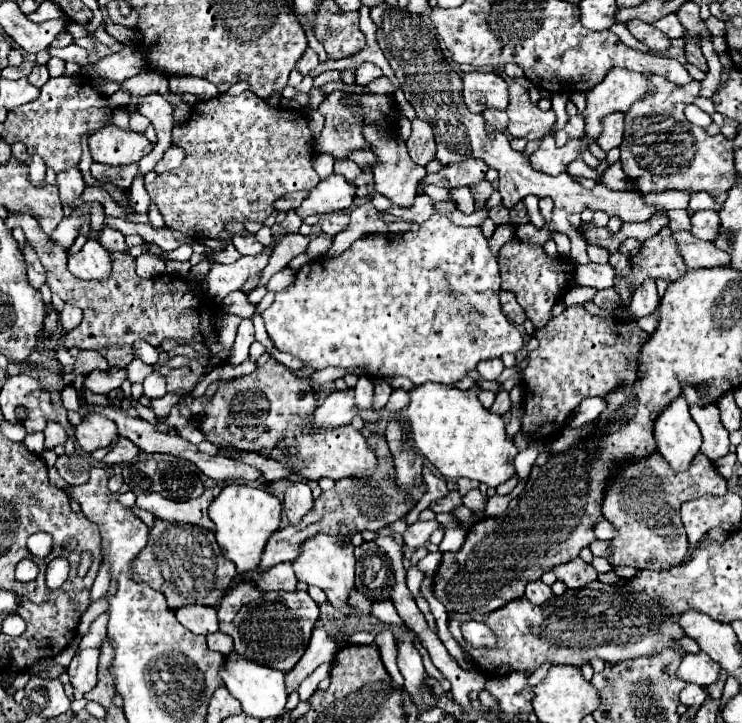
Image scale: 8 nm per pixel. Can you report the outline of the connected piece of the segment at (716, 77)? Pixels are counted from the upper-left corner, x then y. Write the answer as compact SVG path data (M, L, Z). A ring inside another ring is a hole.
M702 36L700 38L700 48L702 48L709 68L705 79L701 82L702 90L700 91L700 97L711 98L716 92L721 79L722 64L714 51L710 36Z

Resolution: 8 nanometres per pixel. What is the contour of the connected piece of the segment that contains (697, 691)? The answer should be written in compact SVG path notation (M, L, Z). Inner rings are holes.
M686 686L682 692L680 692L680 702L684 704L684 706L700 706L700 704L704 704L704 700L708 698L708 694L706 694L706 690L704 688L700 688L700 686Z

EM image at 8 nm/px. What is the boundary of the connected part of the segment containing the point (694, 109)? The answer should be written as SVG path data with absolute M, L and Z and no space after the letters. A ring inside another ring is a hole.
M688 104L686 106L686 118L688 118L688 122L692 122L692 124L698 124L698 126L702 126L702 128L706 128L706 126L710 126L714 120L710 118L710 114L706 114L706 112L702 112L698 106L694 106L694 104Z

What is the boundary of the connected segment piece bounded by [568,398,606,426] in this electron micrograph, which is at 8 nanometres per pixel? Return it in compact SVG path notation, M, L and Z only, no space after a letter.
M588 398L578 406L576 414L572 414L568 426L582 426L582 422L590 422L592 418L598 418L602 410L606 410L604 398Z

